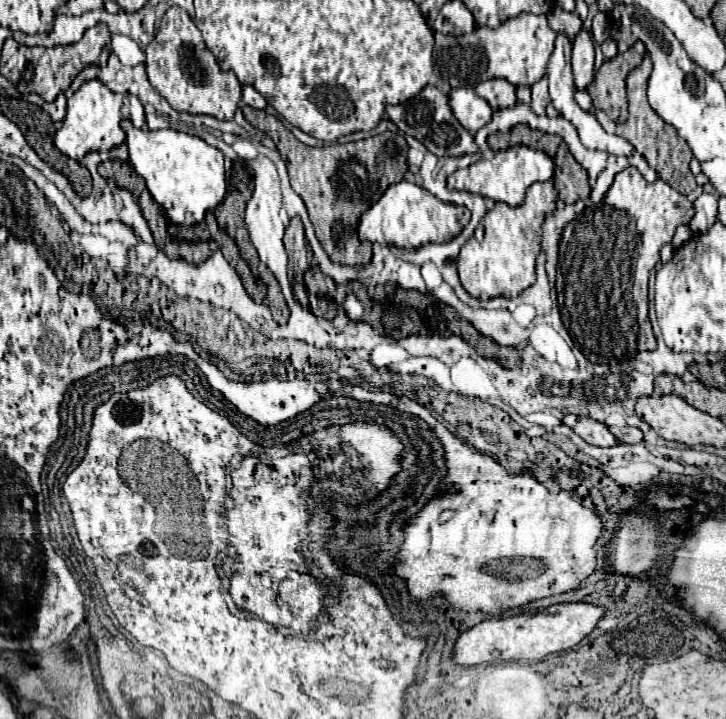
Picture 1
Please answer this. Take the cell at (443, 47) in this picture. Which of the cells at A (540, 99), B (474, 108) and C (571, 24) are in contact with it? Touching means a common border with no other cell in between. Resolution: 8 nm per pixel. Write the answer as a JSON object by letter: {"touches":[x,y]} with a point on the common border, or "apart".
{"A":{"touches":[539,80]},"B":{"touches":[462,85]},"C":{"touches":[550,25]}}

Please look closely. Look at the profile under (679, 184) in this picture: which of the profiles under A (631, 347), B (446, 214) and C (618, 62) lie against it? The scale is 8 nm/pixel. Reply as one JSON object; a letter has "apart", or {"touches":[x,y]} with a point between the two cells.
{"A":{"touches":[671,186]},"B":"apart","C":{"touches":[625,90]}}

